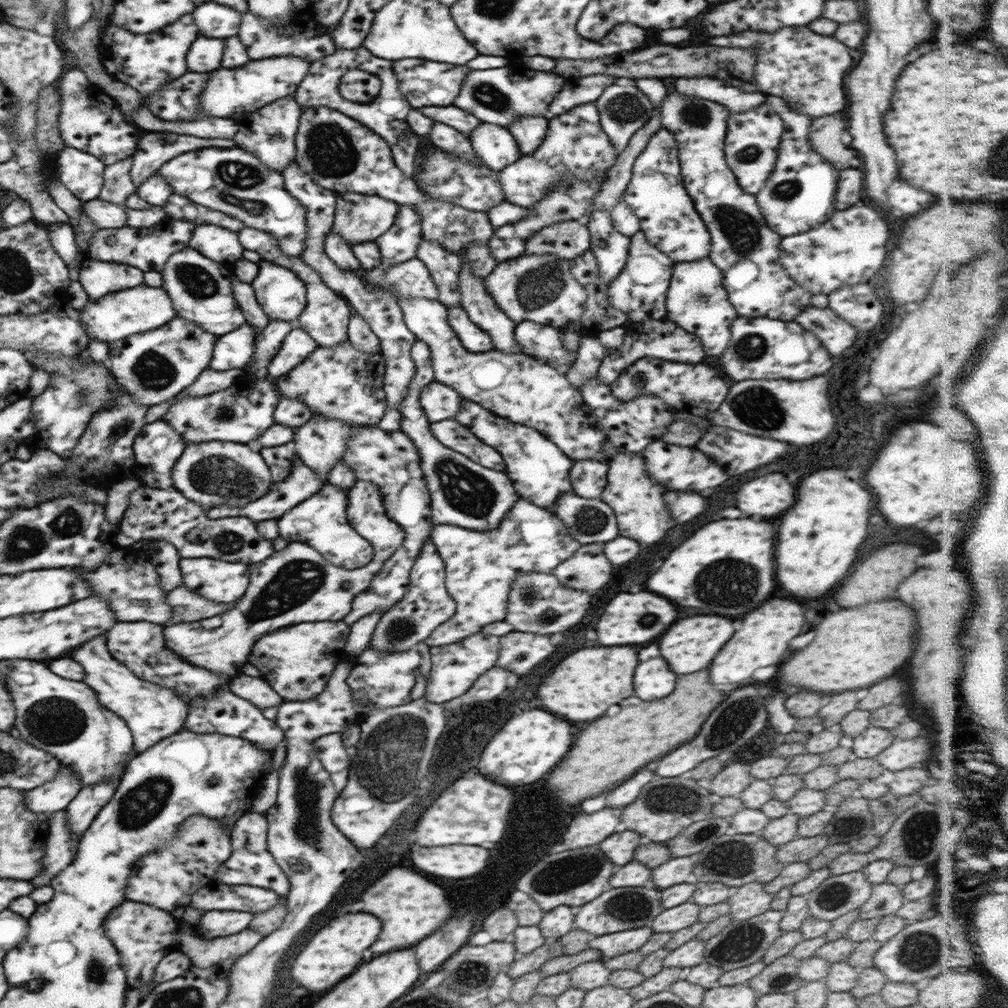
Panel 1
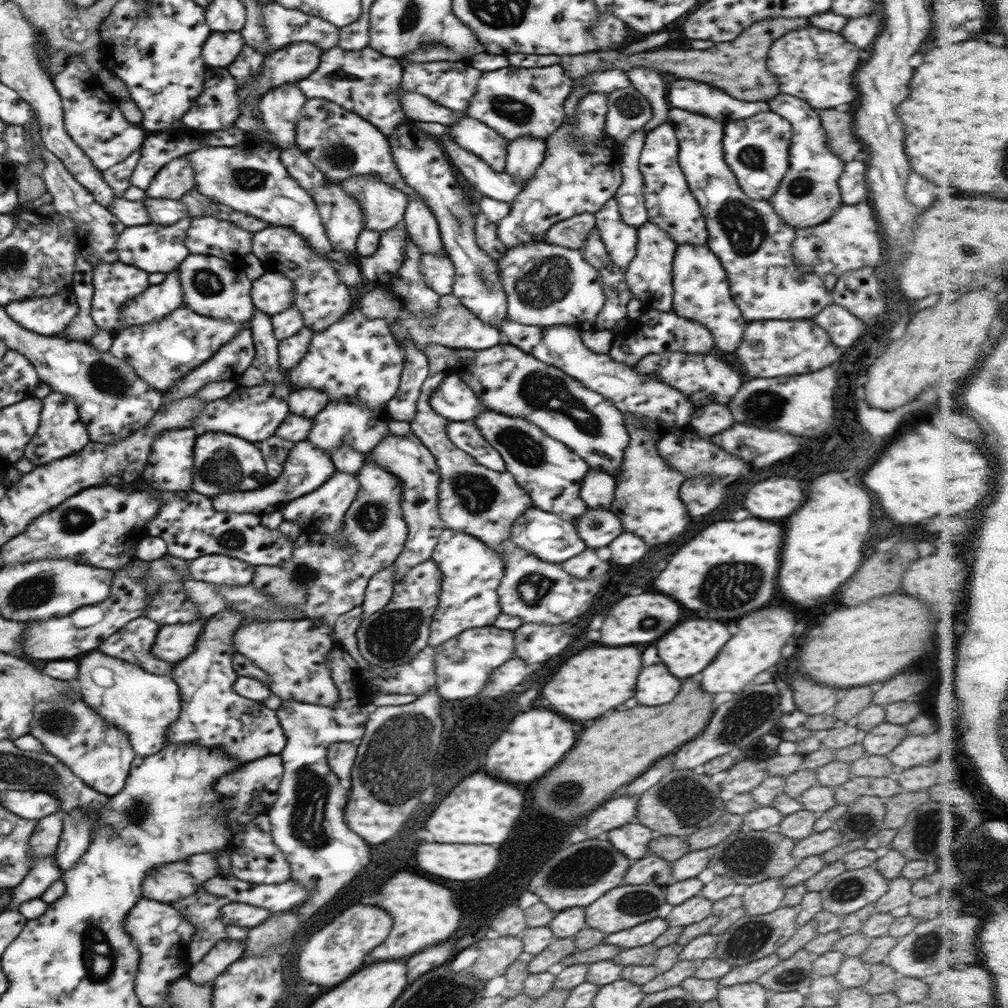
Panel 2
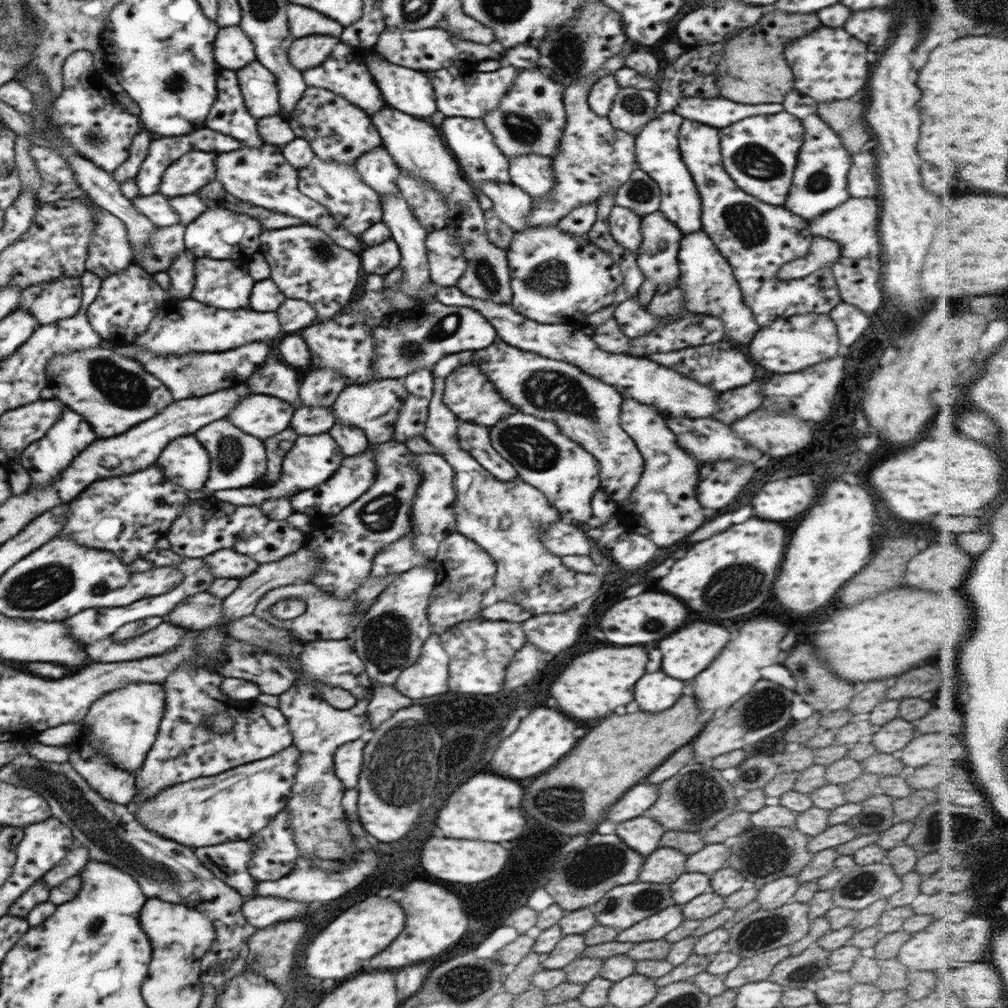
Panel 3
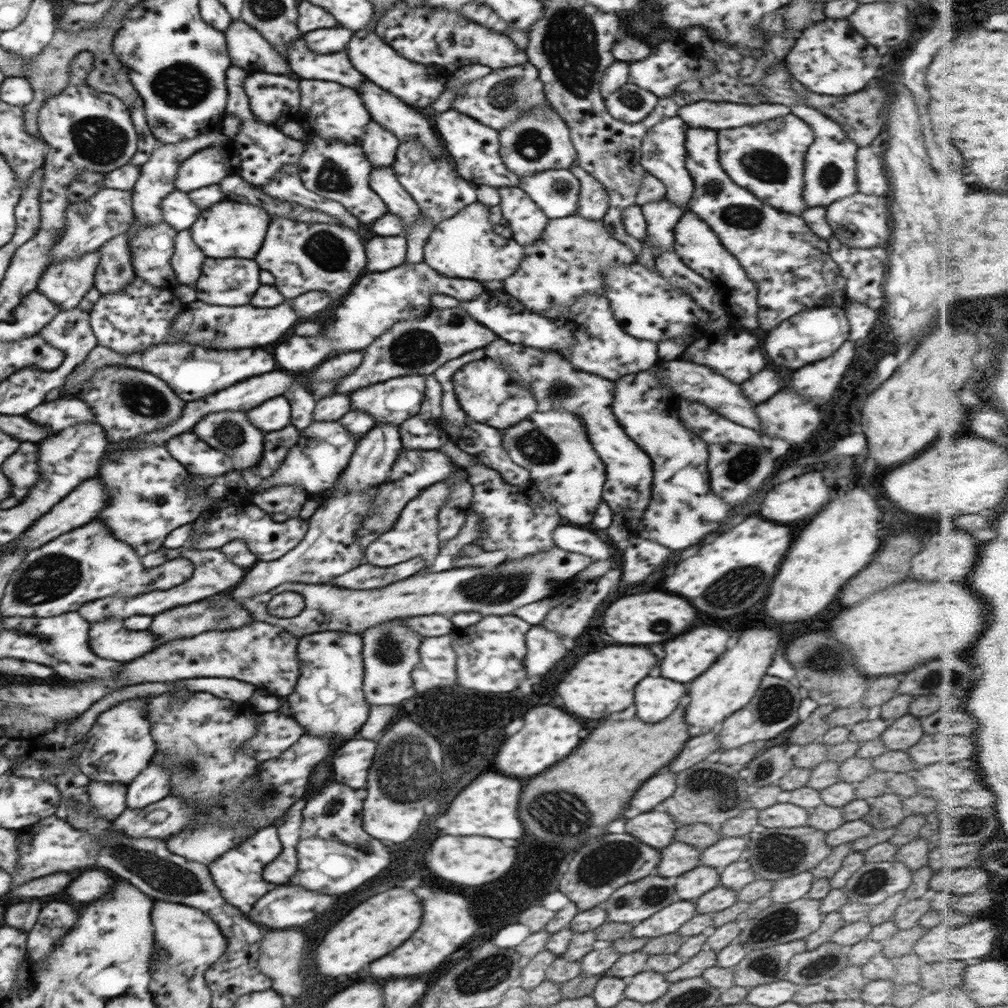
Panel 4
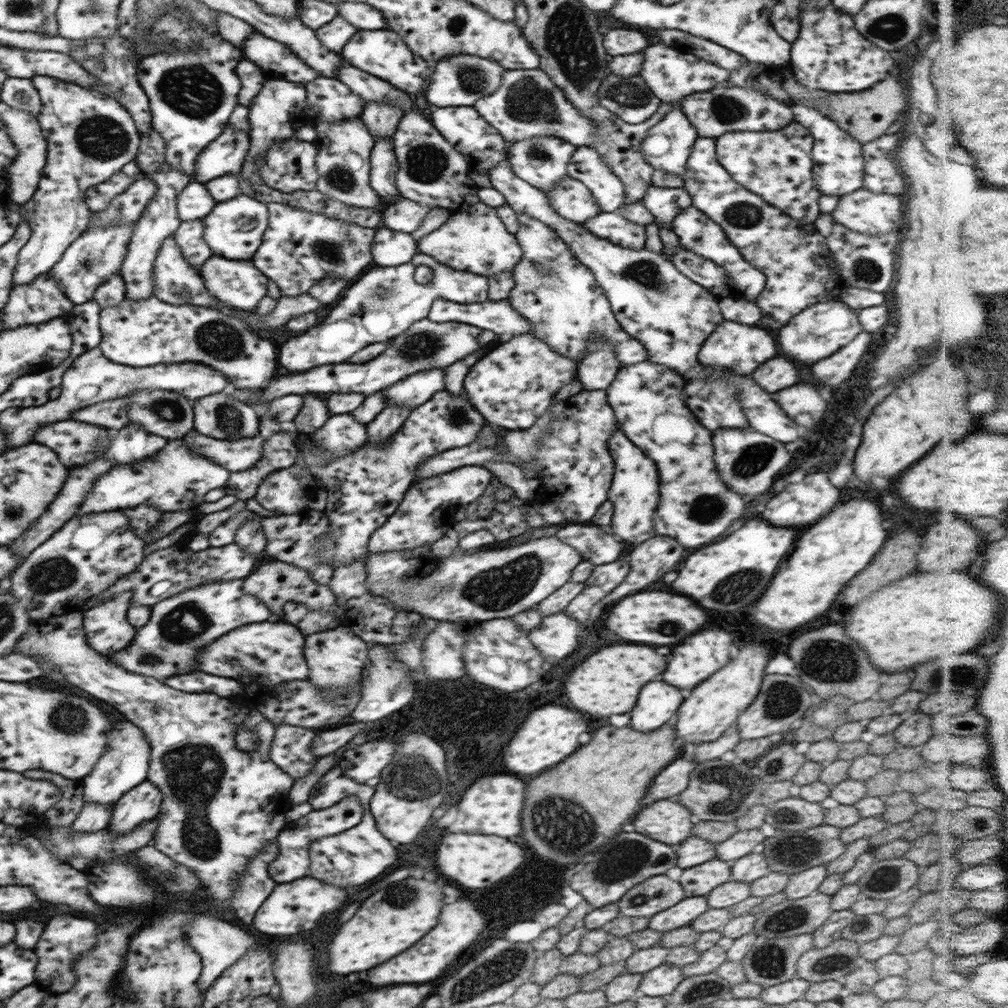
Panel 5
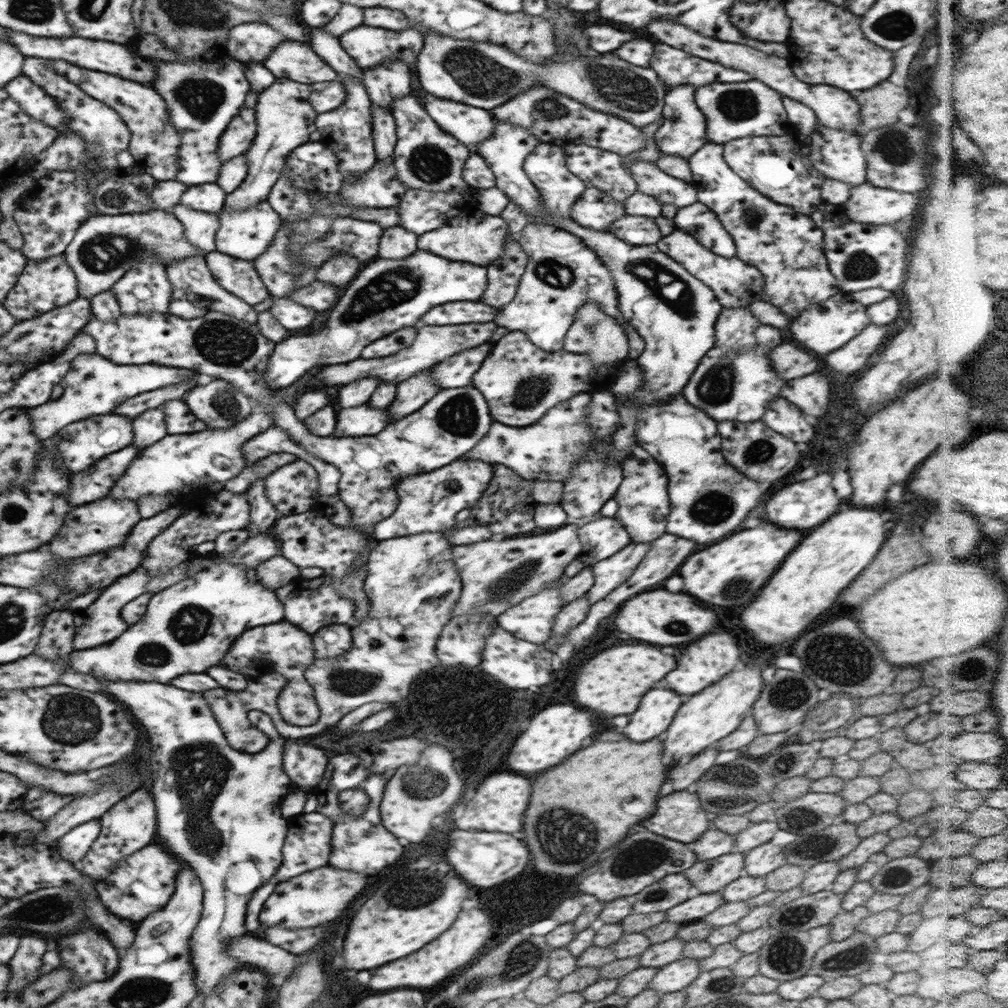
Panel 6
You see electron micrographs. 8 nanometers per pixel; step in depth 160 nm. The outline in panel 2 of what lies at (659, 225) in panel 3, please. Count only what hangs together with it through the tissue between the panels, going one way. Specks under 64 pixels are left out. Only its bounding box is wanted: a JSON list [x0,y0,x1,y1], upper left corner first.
[625,222,679,313]

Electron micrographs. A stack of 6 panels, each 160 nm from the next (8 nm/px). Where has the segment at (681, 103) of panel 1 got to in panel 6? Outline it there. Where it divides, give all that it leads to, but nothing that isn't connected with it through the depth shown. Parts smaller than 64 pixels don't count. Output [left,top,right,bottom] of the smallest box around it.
[688,141,842,318]

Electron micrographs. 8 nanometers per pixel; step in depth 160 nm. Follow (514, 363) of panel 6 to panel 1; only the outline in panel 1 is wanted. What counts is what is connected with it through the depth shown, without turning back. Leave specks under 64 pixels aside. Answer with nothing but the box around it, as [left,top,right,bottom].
[420,383,462,424]

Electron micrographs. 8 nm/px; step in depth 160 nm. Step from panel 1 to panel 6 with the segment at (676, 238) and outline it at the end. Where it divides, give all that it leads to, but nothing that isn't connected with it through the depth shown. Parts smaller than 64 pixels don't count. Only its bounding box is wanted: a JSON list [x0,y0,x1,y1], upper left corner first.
[655,84,709,159]

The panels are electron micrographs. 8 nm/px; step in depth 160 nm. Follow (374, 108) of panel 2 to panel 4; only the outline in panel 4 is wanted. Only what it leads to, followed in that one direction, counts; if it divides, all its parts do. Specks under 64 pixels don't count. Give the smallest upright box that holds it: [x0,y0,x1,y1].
[288,33,365,91]

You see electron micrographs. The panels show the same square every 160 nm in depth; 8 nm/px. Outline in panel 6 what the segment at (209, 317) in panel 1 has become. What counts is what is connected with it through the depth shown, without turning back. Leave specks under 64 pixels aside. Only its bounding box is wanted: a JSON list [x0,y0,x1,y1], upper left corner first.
[205,250,270,306]

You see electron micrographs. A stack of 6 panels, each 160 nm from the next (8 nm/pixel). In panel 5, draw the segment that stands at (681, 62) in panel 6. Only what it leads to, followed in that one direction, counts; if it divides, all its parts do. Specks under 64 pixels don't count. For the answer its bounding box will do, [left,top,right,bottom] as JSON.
[639,44,729,103]

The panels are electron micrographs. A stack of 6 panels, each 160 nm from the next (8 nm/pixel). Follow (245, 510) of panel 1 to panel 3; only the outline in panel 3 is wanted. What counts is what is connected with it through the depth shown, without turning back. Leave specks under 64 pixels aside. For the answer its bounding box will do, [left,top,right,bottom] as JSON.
[212,432,344,506]

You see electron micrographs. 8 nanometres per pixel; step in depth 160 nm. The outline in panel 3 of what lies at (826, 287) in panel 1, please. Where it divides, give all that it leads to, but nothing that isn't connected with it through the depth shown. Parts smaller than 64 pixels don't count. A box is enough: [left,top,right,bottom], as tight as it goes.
[808,197,882,260]

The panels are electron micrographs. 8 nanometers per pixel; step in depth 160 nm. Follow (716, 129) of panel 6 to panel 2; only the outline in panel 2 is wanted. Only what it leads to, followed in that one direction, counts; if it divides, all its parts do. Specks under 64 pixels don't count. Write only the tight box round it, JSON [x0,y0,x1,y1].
[667,79,770,124]

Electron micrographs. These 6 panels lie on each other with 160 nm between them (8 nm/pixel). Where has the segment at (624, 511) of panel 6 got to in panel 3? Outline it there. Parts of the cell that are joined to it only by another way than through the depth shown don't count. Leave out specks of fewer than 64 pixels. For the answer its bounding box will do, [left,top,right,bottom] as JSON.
[472,342,644,507]

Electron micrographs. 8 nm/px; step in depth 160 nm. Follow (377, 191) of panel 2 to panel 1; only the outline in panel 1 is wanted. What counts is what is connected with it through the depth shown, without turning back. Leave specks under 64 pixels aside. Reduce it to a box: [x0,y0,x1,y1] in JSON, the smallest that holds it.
[332,192,399,246]

